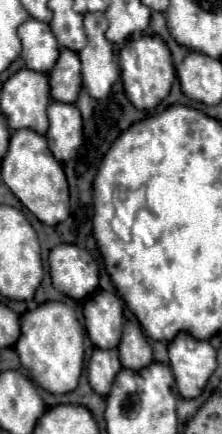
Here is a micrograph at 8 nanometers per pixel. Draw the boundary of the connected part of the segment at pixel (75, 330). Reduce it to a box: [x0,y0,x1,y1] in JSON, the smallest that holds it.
[16,301,84,395]

